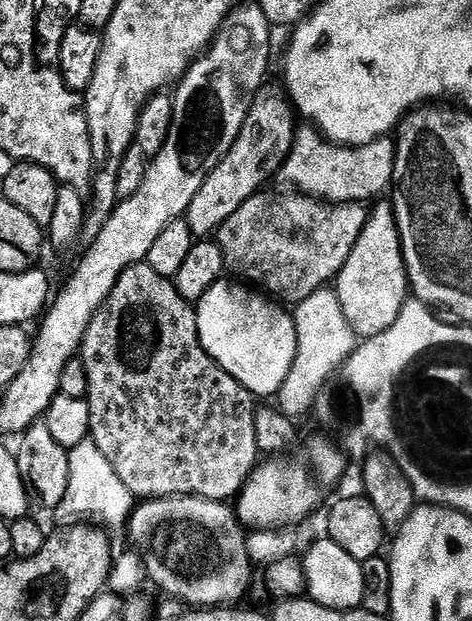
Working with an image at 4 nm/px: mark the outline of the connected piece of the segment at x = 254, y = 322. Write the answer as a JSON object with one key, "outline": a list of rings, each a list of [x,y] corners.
{"outline":[[[221,279],[206,290],[196,304],[200,344],[219,366],[238,381],[243,390],[258,397],[275,396],[290,373],[297,353],[297,331],[293,316],[269,296],[236,282]]]}

